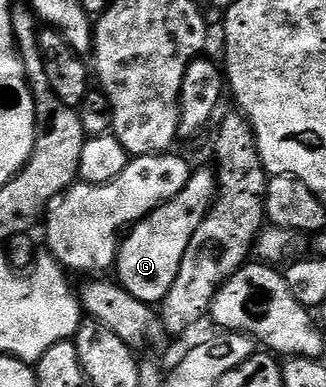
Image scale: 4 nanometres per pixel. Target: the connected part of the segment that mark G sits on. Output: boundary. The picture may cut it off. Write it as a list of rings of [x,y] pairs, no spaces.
[[[194,168],[189,174],[187,187],[183,187],[175,199],[159,206],[149,217],[132,226],[120,242],[115,266],[116,280],[144,305],[160,306],[171,291],[176,275],[179,274],[180,263],[191,245],[192,236],[199,230],[217,200],[218,174],[210,169]]]

